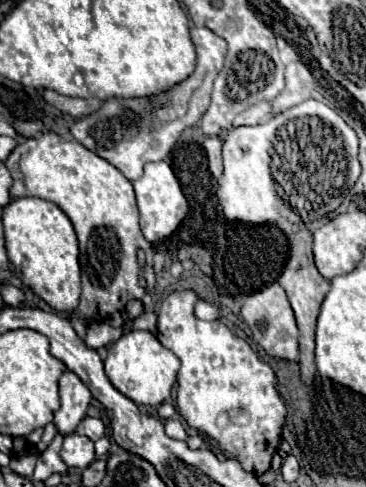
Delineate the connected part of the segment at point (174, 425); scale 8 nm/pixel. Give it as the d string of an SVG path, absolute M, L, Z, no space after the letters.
M173 418L165 420L165 434L171 436L171 438L175 438L175 440L187 440L183 424L179 420L173 420Z

